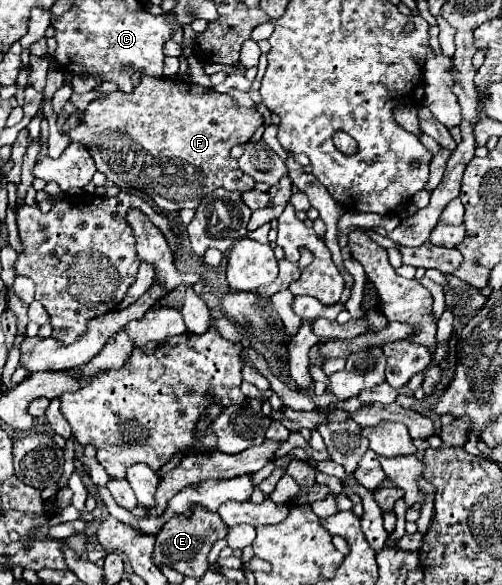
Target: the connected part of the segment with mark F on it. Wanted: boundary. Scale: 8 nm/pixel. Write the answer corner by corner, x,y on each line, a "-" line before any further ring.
143,77
139,87
131,93
119,89
91,101
83,111
79,125
69,129
67,135
87,147
97,169
107,175
109,183
139,189
165,211
181,211
197,209
201,199
219,187
229,191
253,189
255,181
239,169
239,163
229,155
229,149
237,143
245,143
261,125
263,117
257,109
235,107
227,93
217,93
215,89
205,89
191,81

